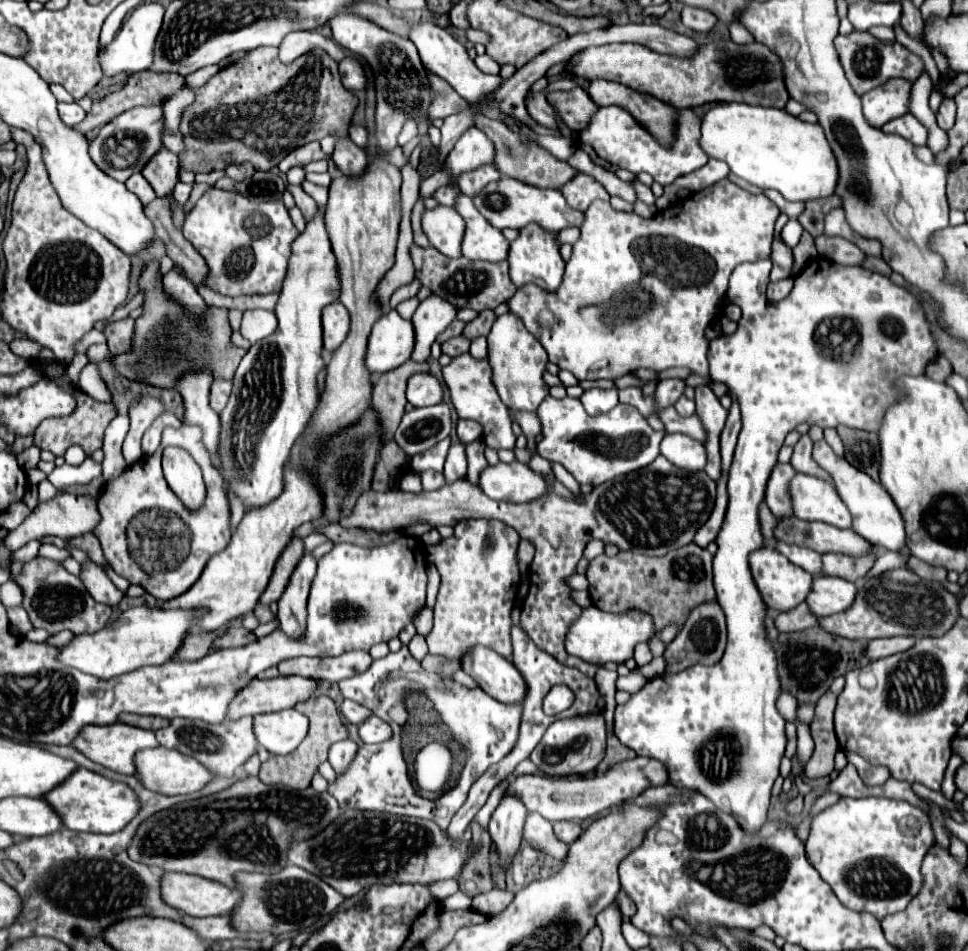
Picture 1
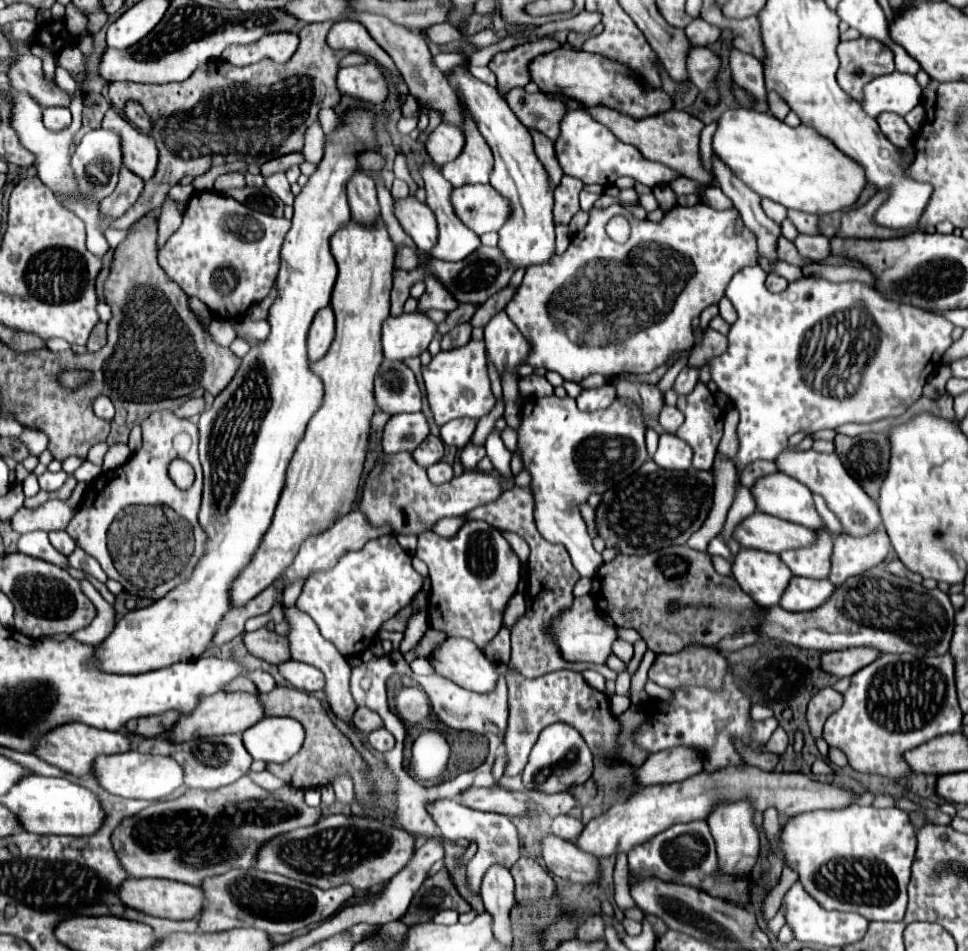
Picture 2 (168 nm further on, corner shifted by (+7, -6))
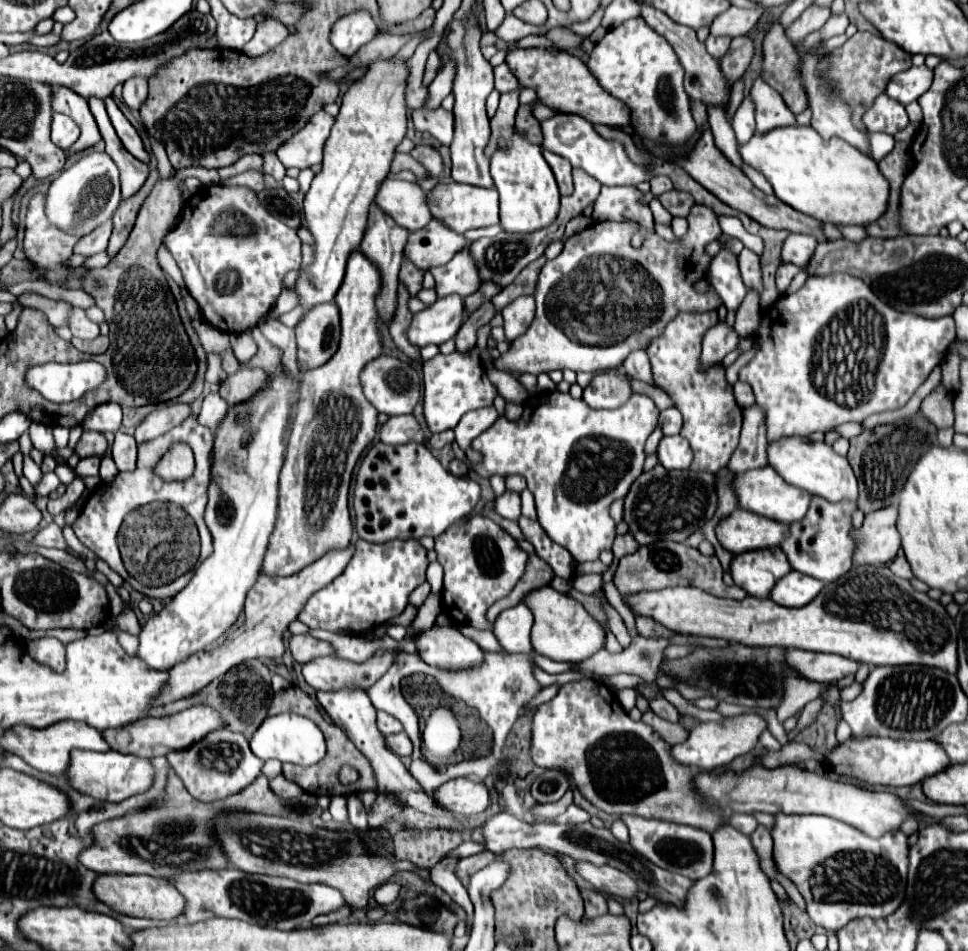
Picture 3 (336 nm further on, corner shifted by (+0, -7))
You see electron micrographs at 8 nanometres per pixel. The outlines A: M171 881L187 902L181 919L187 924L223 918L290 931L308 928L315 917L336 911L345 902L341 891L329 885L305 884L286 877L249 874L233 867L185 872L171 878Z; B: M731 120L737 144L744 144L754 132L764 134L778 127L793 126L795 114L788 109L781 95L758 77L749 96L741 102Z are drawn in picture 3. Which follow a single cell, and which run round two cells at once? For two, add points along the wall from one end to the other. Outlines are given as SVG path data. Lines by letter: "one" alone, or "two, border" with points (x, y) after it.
A: one
B: two, border (749, 95), (754, 107), (756, 131)

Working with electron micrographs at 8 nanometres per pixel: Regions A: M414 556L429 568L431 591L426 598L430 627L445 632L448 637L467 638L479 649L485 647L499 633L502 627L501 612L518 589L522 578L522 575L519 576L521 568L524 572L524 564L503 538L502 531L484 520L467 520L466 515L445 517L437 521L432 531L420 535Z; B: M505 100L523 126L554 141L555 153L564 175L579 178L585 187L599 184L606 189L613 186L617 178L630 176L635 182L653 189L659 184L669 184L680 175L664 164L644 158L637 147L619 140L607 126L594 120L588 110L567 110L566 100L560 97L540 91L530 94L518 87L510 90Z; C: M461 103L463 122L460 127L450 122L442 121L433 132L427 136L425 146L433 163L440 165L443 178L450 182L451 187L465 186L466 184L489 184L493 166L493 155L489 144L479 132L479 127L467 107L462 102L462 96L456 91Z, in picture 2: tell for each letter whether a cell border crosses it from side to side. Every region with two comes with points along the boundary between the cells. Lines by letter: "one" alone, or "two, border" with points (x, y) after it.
A: two, border (467, 520), (450, 537), (445, 537), (435, 531), (431, 531)
B: two, border (567, 110), (560, 119), (559, 133), (554, 141)
C: two, border (460, 126), (461, 132), (464, 135), (464, 144), (454, 158), (440, 165)

